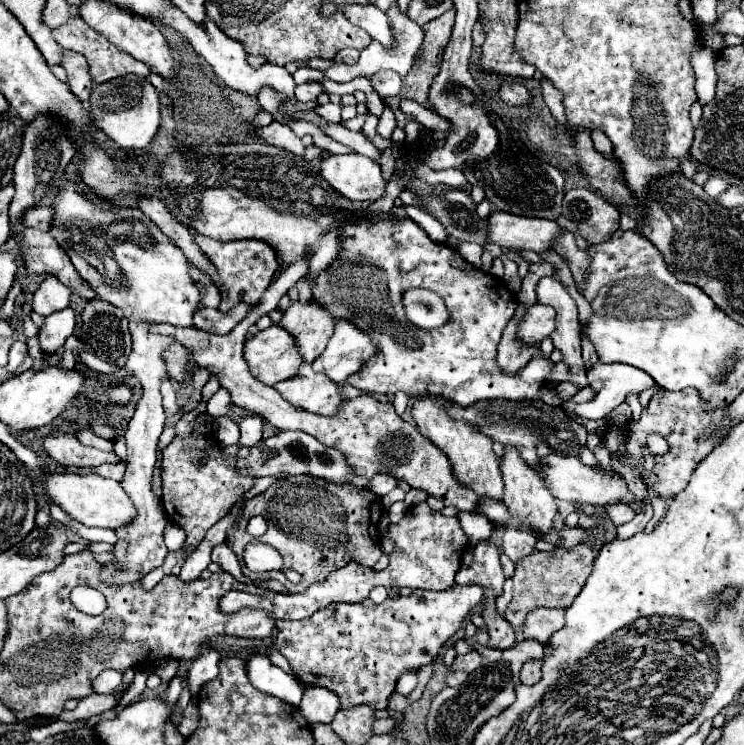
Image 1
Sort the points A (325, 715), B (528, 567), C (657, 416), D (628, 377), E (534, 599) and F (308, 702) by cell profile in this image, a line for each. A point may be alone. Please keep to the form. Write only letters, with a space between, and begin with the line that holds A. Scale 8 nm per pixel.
A F
B E
C
D

